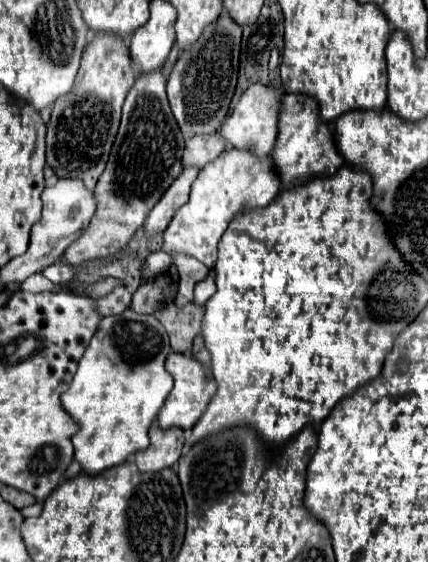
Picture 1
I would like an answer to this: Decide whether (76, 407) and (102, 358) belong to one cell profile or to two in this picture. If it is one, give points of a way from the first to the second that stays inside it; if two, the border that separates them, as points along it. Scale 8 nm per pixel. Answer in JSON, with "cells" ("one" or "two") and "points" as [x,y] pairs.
{"cells":"one","points":[[92,383]]}

